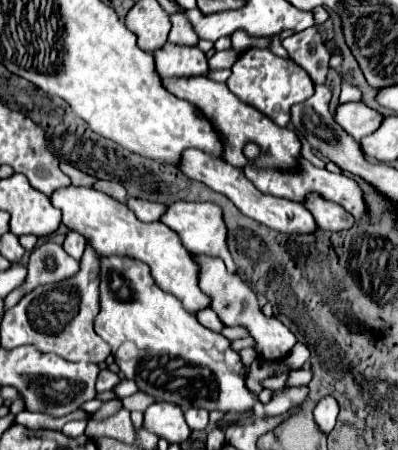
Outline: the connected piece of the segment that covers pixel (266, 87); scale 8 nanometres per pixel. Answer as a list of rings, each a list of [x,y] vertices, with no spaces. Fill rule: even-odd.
[[[248,47],[246,51],[240,53],[226,85],[244,103],[254,105],[258,111],[262,111],[280,127],[286,127],[290,123],[292,105],[302,103],[314,95],[314,83],[300,65],[296,65],[290,59],[276,57],[270,49],[258,49],[258,47]]]

